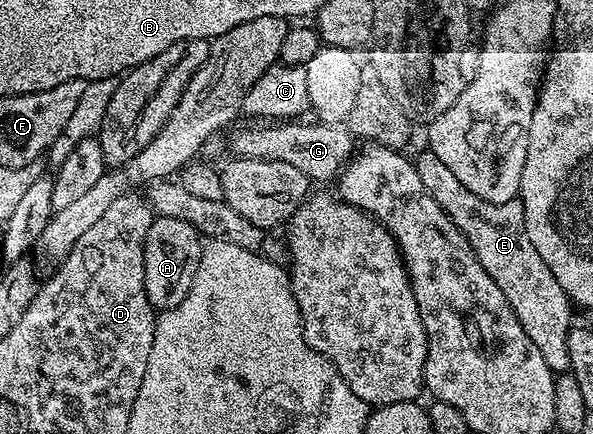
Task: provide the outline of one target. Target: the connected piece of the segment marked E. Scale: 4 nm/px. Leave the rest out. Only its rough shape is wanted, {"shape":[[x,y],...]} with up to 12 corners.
{"shape":[[423,151],[428,195],[504,291],[554,374],[570,297],[528,239],[521,200],[488,203]]}

